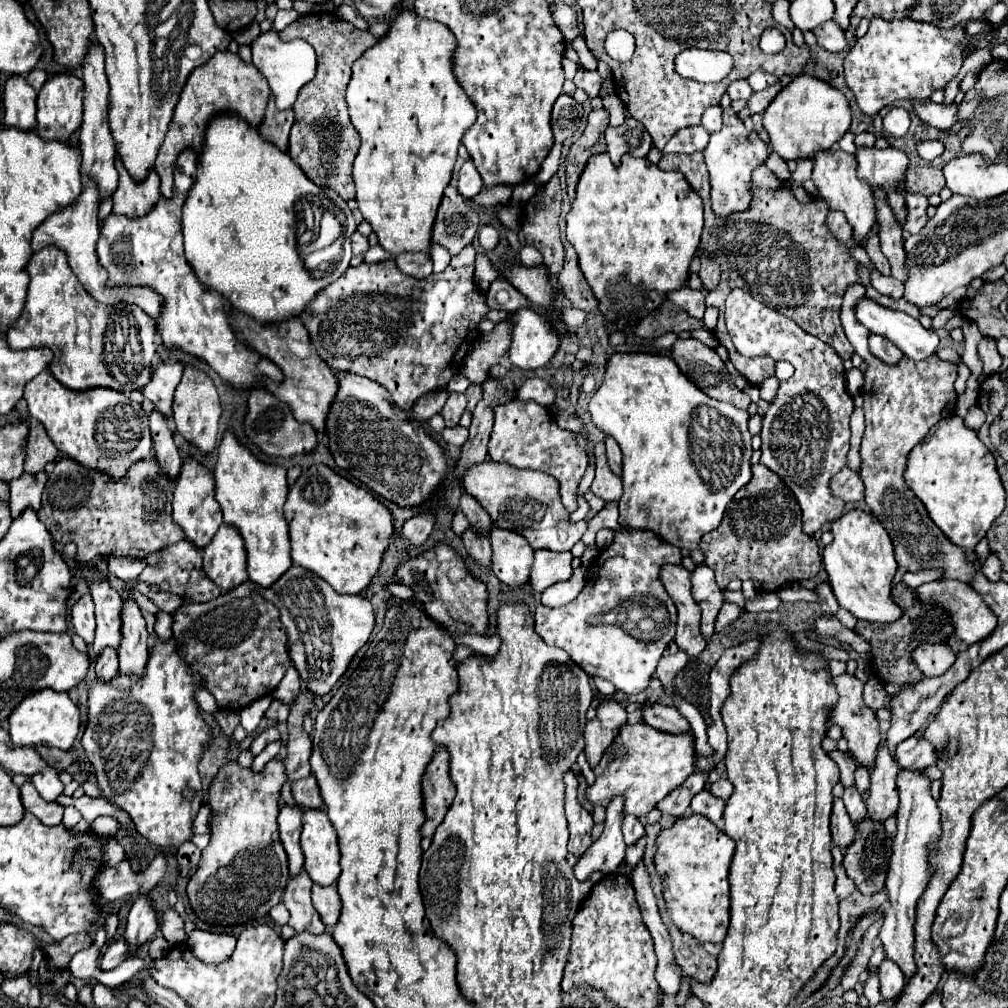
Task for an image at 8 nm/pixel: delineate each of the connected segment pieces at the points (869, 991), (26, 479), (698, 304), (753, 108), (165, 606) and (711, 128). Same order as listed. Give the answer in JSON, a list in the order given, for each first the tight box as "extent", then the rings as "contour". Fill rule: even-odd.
[{"extent":[865,967,881,1007],"contour":[[[871,967],[869,971],[869,979],[865,981],[865,997],[869,999],[869,1007],[877,1005],[881,1001],[881,995],[879,995],[879,977],[877,977],[877,969]]]},{"extent":[9,473,47,517],"contour":[[[23,473],[17,481],[11,481],[11,501],[9,501],[9,511],[11,517],[19,517],[19,513],[23,513],[23,509],[37,509],[41,505],[41,491],[47,483],[47,475],[45,473],[37,473],[37,475],[29,475]]]},{"extent":[667,287,705,321],"contour":[[[683,287],[683,289],[677,289],[677,291],[669,293],[667,299],[673,301],[675,305],[679,305],[681,309],[685,309],[691,317],[703,321],[705,291],[695,291],[695,289],[691,289],[691,287]]]},{"extent":[747,83,783,113],"contour":[[[775,83],[775,85],[771,85],[771,87],[767,87],[767,89],[759,91],[759,93],[753,93],[751,99],[747,101],[749,111],[751,111],[751,113],[763,113],[763,111],[769,107],[769,103],[777,97],[777,93],[779,93],[781,89],[783,89],[783,85],[781,85],[781,83]]]},{"extent":[147,591,183,613],"contour":[[[149,591],[147,597],[165,613],[173,613],[183,603],[183,599],[175,597],[173,593],[153,593],[153,591]]]},{"extent":[701,107,721,133],"contour":[[[709,107],[705,109],[703,117],[701,117],[701,125],[707,129],[707,133],[715,133],[721,129],[721,107]]]}]

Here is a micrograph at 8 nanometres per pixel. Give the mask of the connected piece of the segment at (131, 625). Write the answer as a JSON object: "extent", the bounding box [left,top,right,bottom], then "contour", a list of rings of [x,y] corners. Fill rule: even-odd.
{"extent":[119,599,149,677],"contour":[[[133,599],[125,601],[123,609],[123,639],[119,647],[119,673],[143,677],[147,657],[149,657],[149,633],[145,629],[145,619]]]}

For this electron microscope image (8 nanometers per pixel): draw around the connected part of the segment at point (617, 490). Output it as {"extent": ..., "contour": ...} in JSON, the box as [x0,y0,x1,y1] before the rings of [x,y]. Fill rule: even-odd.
{"extent":[591,443,623,503],"contour":[[[595,443],[595,481],[591,485],[591,491],[601,497],[605,503],[607,501],[619,501],[621,493],[623,493],[623,485],[621,485],[621,477],[611,473],[607,459],[605,459],[605,443]]]}

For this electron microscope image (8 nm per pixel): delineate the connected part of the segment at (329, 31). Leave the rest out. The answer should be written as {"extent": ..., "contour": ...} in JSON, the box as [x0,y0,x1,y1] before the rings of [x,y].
{"extent":[279,11,379,201],"contour":[[[315,11],[299,17],[291,25],[287,25],[279,33],[279,37],[281,41],[299,37],[313,45],[317,53],[317,75],[307,85],[303,85],[293,105],[295,123],[289,137],[289,155],[315,185],[329,187],[341,199],[349,201],[355,197],[351,171],[355,153],[359,149],[359,133],[351,125],[351,117],[347,113],[345,89],[351,79],[353,63],[365,53],[365,49],[377,45],[379,39],[373,37],[369,31],[355,29],[351,23],[327,11]]]}

